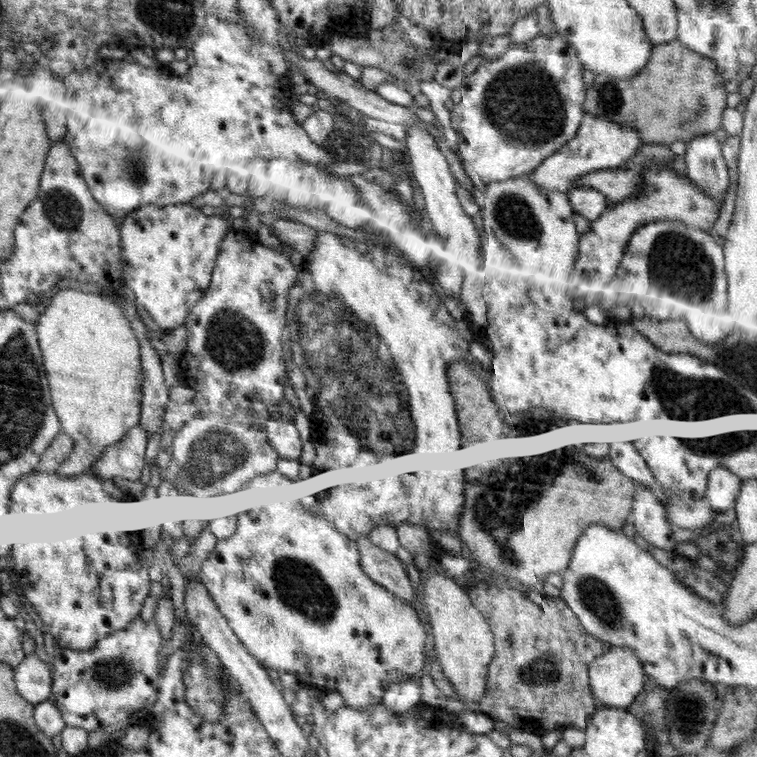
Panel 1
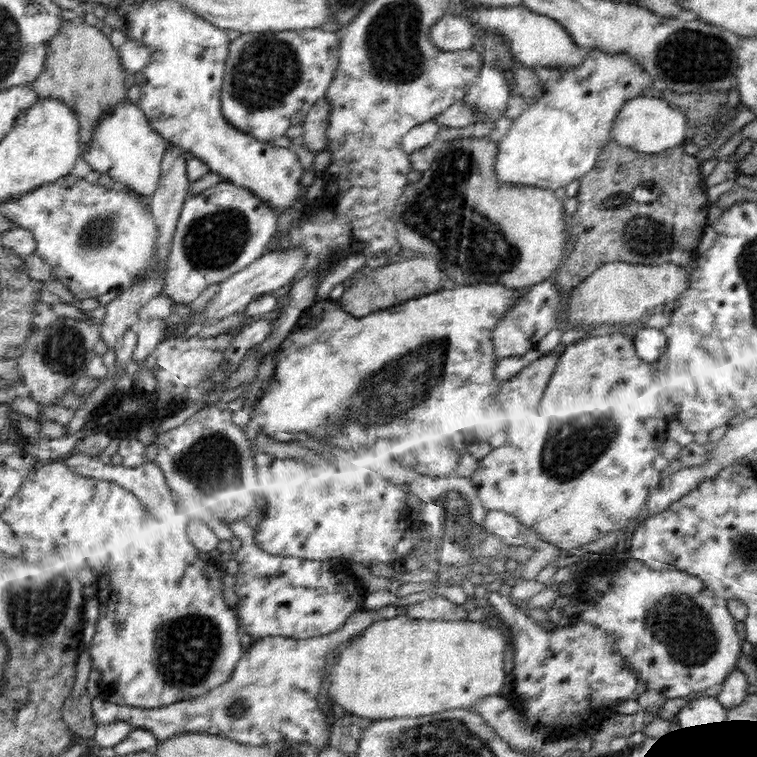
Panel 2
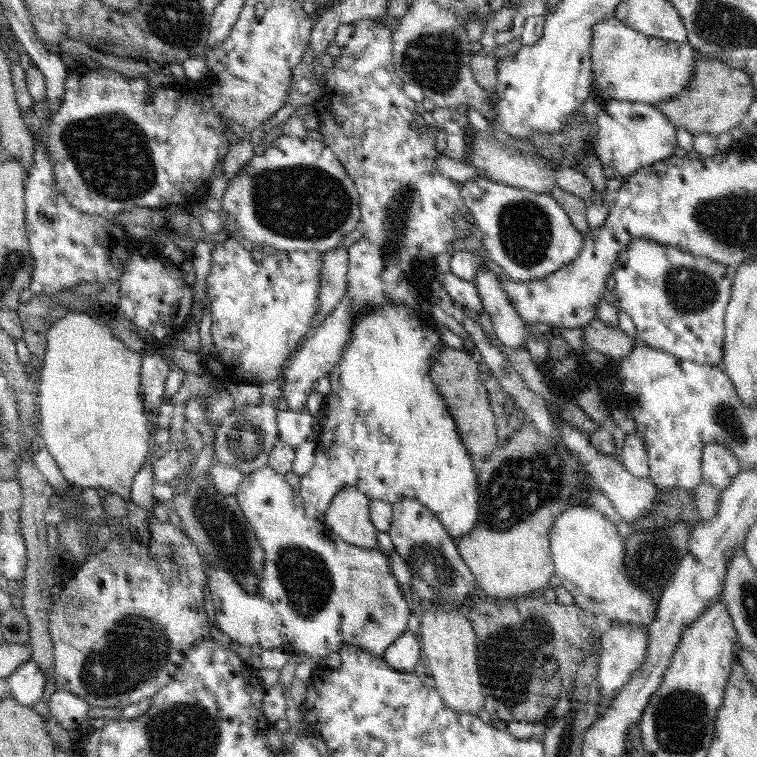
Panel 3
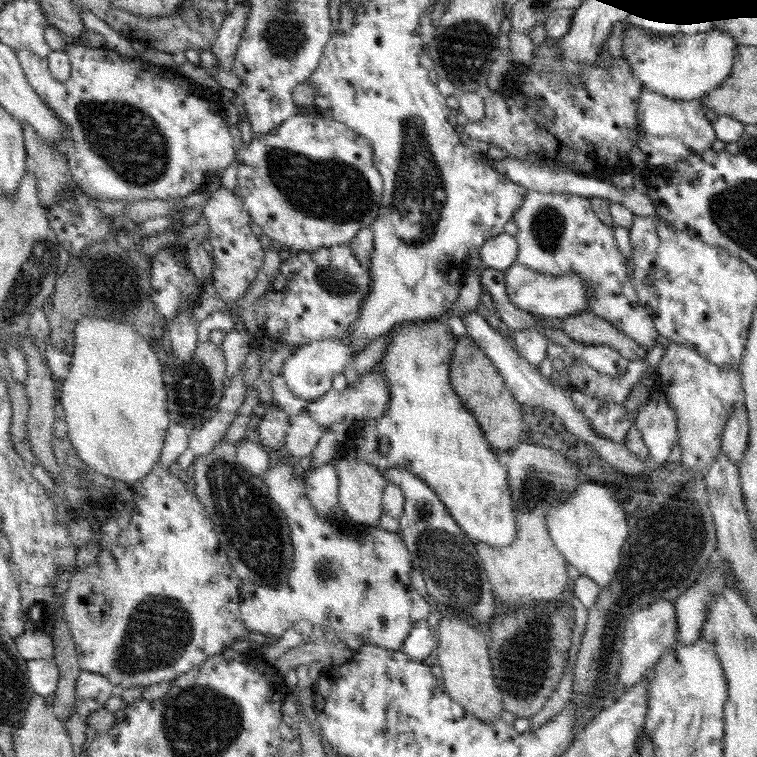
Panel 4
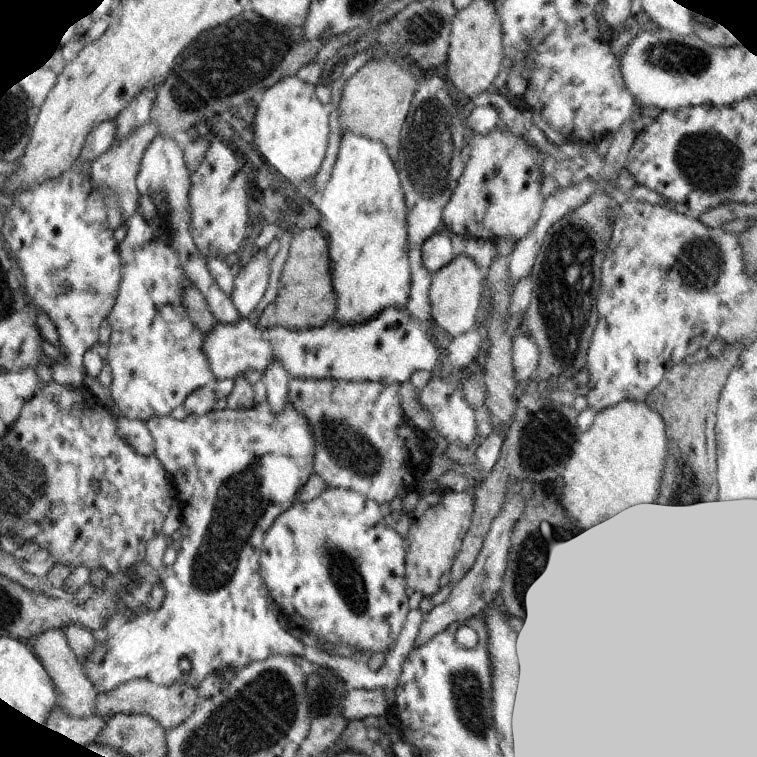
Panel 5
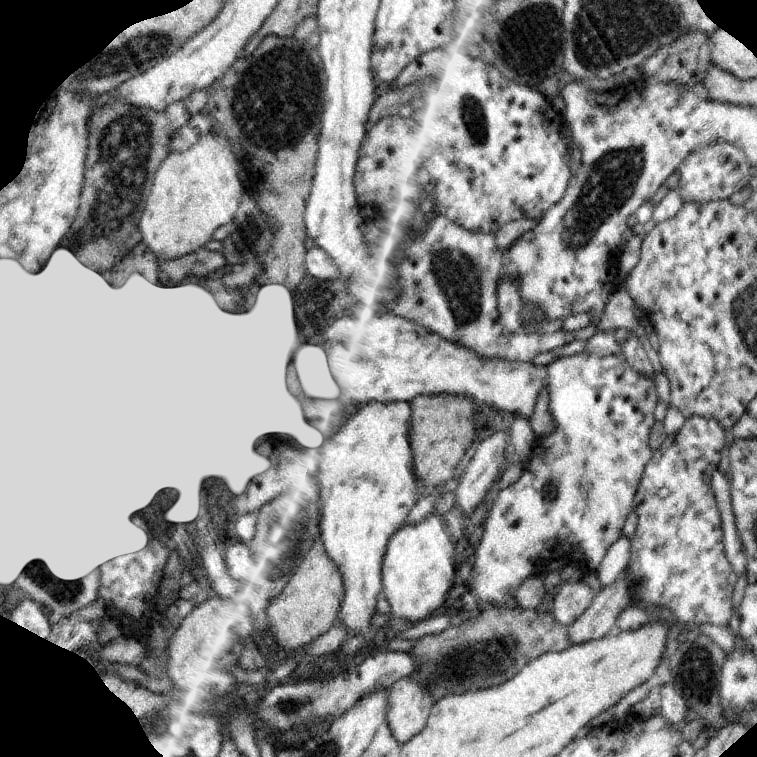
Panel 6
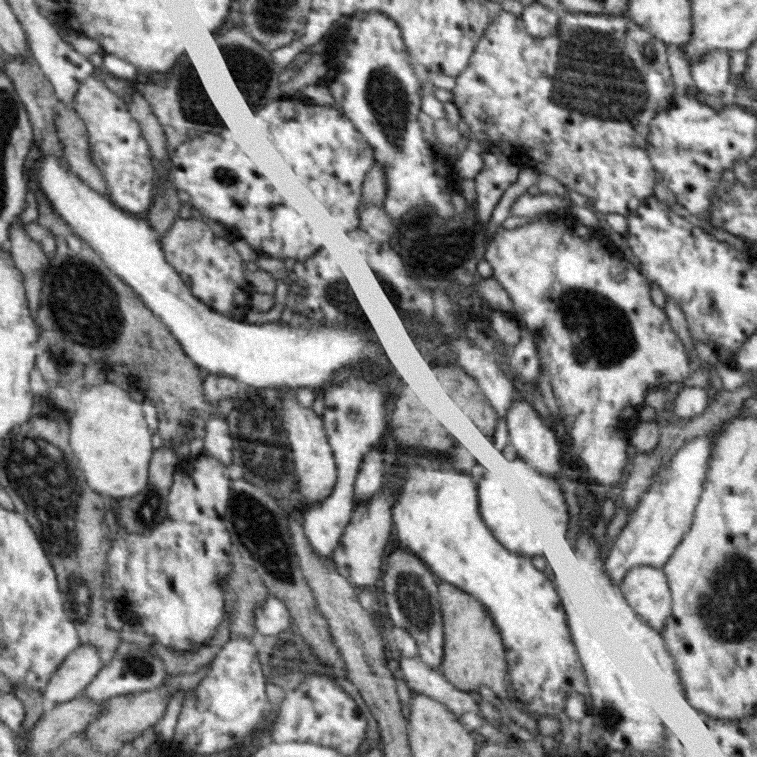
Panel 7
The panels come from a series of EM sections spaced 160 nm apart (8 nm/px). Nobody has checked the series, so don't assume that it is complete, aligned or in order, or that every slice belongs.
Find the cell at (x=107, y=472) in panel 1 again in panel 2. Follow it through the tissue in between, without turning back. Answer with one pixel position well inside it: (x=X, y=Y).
(x=435, y=606)

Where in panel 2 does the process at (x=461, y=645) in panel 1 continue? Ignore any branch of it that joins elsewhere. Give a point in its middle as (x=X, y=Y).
(x=618, y=291)

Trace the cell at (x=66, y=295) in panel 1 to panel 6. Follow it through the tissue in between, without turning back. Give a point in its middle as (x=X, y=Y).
(x=196, y=193)

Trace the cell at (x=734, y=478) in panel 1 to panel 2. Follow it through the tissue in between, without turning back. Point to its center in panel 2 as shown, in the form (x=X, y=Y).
(x=454, y=32)

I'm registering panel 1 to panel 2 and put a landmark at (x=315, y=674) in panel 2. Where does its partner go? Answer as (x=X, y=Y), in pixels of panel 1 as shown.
(x=92, y=290)

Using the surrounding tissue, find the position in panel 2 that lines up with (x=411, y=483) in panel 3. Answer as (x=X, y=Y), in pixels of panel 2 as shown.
(x=472, y=340)

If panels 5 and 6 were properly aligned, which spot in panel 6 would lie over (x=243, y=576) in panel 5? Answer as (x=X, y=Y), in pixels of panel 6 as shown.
(x=583, y=170)

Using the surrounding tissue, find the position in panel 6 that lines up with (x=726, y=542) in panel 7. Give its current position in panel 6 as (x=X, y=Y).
(x=505, y=721)

